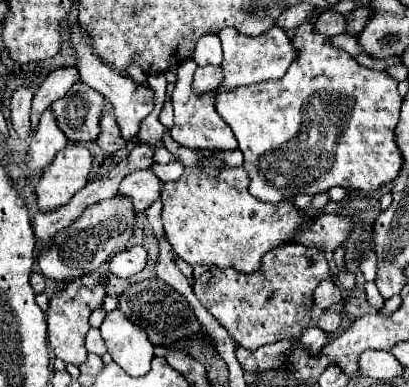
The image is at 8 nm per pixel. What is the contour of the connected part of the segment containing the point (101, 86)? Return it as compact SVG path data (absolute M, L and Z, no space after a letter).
M75 24L71 28L71 34L69 34L73 46L75 46L75 52L77 52L77 68L79 68L79 74L81 74L81 80L91 86L93 90L101 92L113 106L113 112L115 112L115 118L117 118L117 124L121 128L121 134L123 134L123 140L129 140L129 142L139 142L137 140L137 134L139 134L139 126L141 126L141 120L151 114L153 110L153 90L145 84L139 84L139 82L133 82L131 78L111 70L107 64L103 64L97 54L93 54L91 46L87 44L89 38L85 36L85 32L79 28L79 24Z

